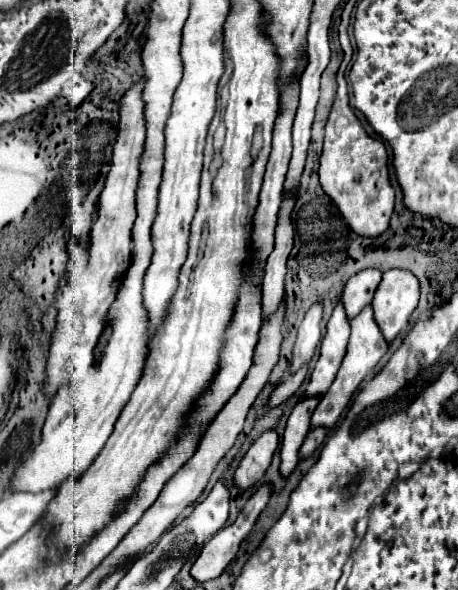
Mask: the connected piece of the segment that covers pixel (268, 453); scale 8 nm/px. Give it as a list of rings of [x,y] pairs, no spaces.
[[[272,429],[264,431],[244,455],[240,467],[234,473],[234,483],[242,489],[248,489],[254,483],[258,483],[266,473],[266,469],[270,467],[276,449],[278,449],[278,433]]]

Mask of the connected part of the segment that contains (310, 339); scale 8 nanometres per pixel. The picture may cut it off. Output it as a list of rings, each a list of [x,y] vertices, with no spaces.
[[[316,301],[310,305],[310,309],[304,315],[302,325],[298,327],[292,369],[298,369],[310,361],[310,357],[320,341],[320,321],[322,321],[322,301]]]

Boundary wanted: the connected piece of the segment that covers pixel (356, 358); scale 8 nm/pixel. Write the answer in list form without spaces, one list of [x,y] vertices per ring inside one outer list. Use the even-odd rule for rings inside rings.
[[[366,305],[352,321],[352,335],[350,335],[350,343],[348,343],[348,351],[344,355],[344,361],[338,369],[338,375],[336,379],[332,381],[330,389],[320,397],[320,403],[316,407],[316,411],[312,413],[312,427],[314,425],[324,425],[324,427],[334,427],[336,421],[340,419],[342,411],[348,407],[350,403],[350,397],[356,393],[356,389],[360,387],[360,383],[370,377],[374,373],[374,367],[378,365],[378,361],[384,357],[384,353],[388,351],[388,343],[374,319],[374,313],[372,313],[372,305]]]

